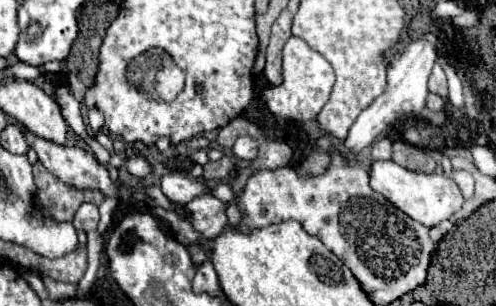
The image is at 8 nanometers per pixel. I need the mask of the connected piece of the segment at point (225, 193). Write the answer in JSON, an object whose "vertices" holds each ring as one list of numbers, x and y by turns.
{"vertices":[[219,183,219,185,215,185,211,191,209,191,213,197,217,197,219,201,225,201,225,203,231,203,231,201,235,201,235,193,231,191,231,187,229,185,225,185,225,183]]}

